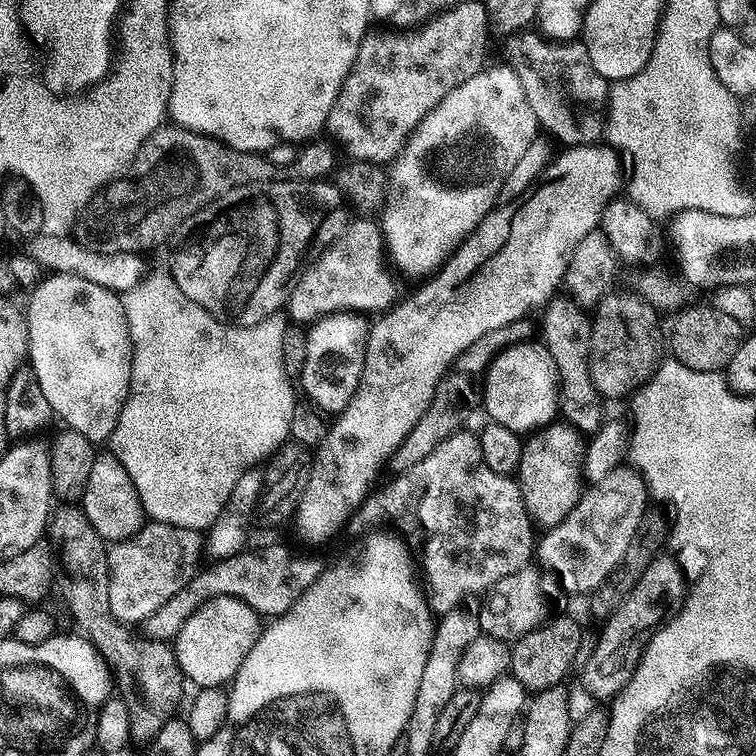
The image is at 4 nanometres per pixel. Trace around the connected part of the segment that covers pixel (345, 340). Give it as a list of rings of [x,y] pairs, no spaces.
[[[337,314],[317,321],[307,331],[306,366],[302,366],[302,374],[298,378],[298,384],[302,392],[302,387],[304,387],[305,394],[312,399],[309,400],[311,407],[319,410],[321,413],[332,412],[331,414],[339,414],[350,402],[350,398],[354,398],[354,390],[358,390],[360,385],[369,325],[367,323],[359,324],[356,320],[359,319],[353,318],[348,314]]]

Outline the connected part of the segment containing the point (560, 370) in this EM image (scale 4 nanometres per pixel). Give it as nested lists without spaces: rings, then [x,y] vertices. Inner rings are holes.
[[[553,298],[543,309],[544,337],[542,343],[548,349],[550,358],[554,358],[556,382],[560,389],[558,412],[567,423],[580,434],[593,434],[606,420],[605,401],[590,378],[590,338],[592,325],[589,317],[575,303],[567,298]],[[586,432],[586,433],[584,433]]]

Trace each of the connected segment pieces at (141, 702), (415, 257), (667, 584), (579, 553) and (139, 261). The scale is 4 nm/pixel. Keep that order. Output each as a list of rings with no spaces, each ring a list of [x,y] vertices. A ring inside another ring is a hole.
[[[60,502],[52,509],[48,518],[46,529],[47,539],[54,549],[55,559],[64,567],[64,576],[68,581],[64,584],[64,594],[68,598],[68,608],[78,623],[84,624],[83,631],[92,645],[100,651],[104,657],[104,663],[108,665],[114,684],[118,687],[118,695],[126,702],[126,710],[130,710],[130,728],[133,735],[142,742],[150,741],[167,720],[177,715],[176,707],[180,704],[180,695],[183,694],[186,681],[181,672],[176,653],[163,640],[153,640],[147,635],[139,636],[136,630],[120,620],[114,618],[110,610],[110,574],[108,573],[108,548],[106,541],[100,537],[98,530],[90,526],[90,518],[86,518],[83,507],[76,502]]]
[[[501,66],[501,68],[485,67],[474,78],[462,82],[462,86],[450,90],[450,94],[446,94],[446,98],[426,116],[419,127],[412,132],[412,137],[409,138],[395,160],[391,161],[388,177],[388,198],[386,207],[382,212],[382,215],[384,215],[384,220],[382,219],[382,235],[391,261],[394,264],[396,262],[400,266],[406,266],[414,272],[433,273],[447,259],[449,252],[455,249],[460,241],[469,236],[471,232],[476,231],[476,227],[484,220],[484,217],[493,208],[497,207],[496,199],[498,198],[498,190],[502,190],[502,182],[507,176],[512,175],[521,167],[520,159],[526,154],[529,155],[532,143],[537,138],[536,115],[534,110],[530,110],[530,102],[526,102],[526,90],[522,90],[522,82],[518,82],[518,74],[514,74],[512,68],[507,66]]]
[[[660,558],[642,574],[638,584],[630,590],[625,602],[603,623],[600,637],[595,637],[594,654],[582,673],[584,688],[596,700],[611,701],[630,682],[642,658],[645,637],[676,616],[684,606],[686,579],[672,564],[663,564]]]
[[[629,467],[614,469],[602,478],[602,482],[589,487],[581,495],[574,510],[570,510],[562,522],[547,529],[541,540],[539,537],[534,548],[535,559],[540,559],[539,567],[549,568],[568,592],[591,594],[602,588],[608,576],[619,567],[627,547],[641,531],[648,504],[650,497],[644,480]]]
[[[41,234],[27,241],[26,252],[38,262],[40,267],[49,273],[55,274],[74,274],[78,278],[86,278],[86,282],[94,282],[106,290],[123,294],[129,292],[132,288],[137,288],[141,280],[146,276],[144,270],[143,255],[135,252],[119,252],[118,254],[106,254],[105,252],[96,252],[87,243],[72,240],[71,235],[49,236]]]

